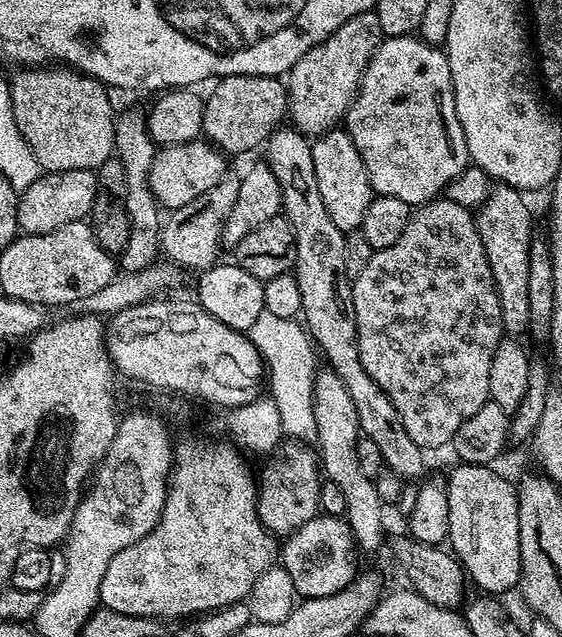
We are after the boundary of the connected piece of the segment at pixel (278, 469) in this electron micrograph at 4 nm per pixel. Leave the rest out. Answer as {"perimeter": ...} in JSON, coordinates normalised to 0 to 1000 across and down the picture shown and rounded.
{"perimeter":[[[504,692],[473,716],[475,728],[457,746],[454,791],[468,829],[491,843],[512,843],[536,830],[544,819],[569,807],[568,766],[571,763],[571,728],[559,700],[539,692]]]}

